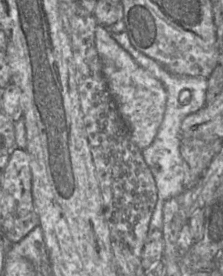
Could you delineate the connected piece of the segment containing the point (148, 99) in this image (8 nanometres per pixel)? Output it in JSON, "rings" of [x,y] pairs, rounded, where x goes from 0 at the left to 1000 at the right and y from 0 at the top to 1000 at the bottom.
{"rings":[[[448,87],[426,109],[426,167],[484,326],[578,467],[592,514],[637,547],[682,522],[731,435],[749,366],[744,322],[704,283],[601,221],[502,134],[480,98]]]}

